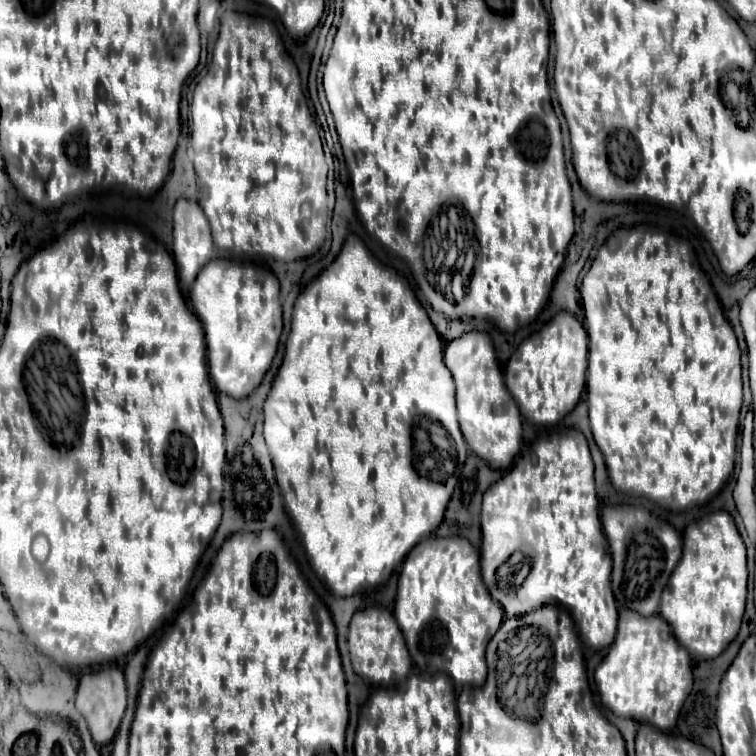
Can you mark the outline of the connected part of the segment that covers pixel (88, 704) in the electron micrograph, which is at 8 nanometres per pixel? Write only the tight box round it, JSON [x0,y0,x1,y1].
[76,665,126,745]

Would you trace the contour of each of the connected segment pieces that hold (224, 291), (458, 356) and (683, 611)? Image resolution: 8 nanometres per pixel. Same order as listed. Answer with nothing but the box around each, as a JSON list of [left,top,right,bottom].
[[190,259,282,399],[444,331,522,469],[660,511,747,659]]

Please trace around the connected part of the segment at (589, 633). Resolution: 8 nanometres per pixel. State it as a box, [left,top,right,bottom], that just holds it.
[480,429,618,647]

